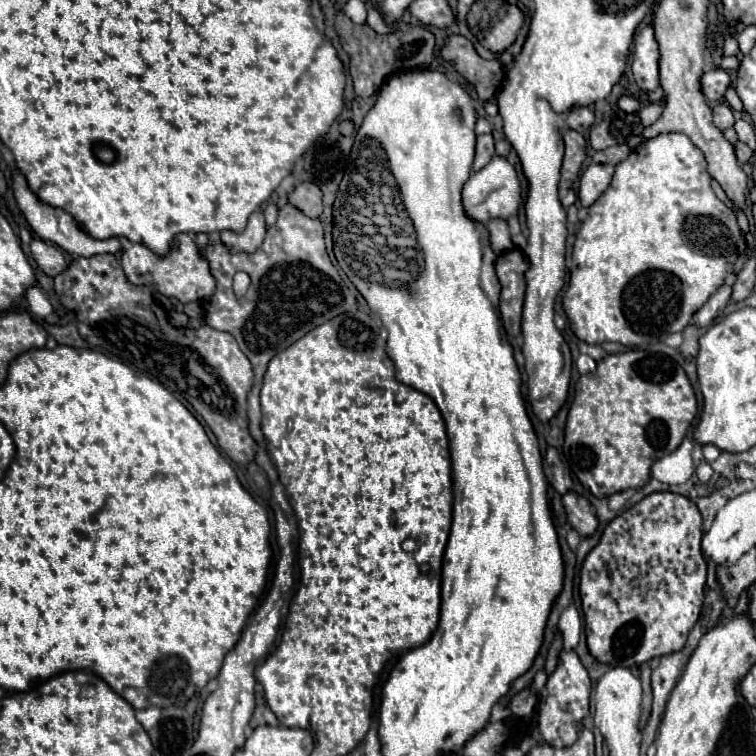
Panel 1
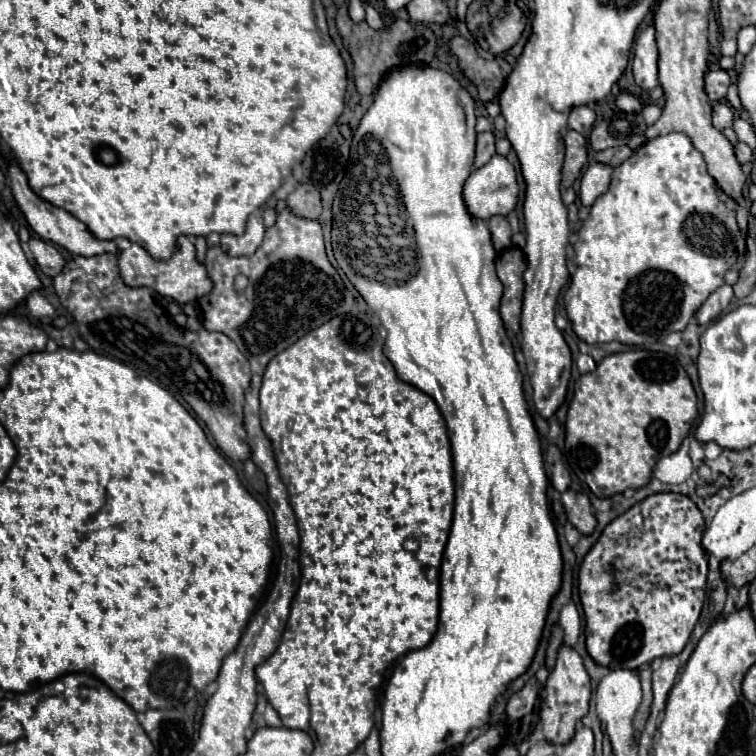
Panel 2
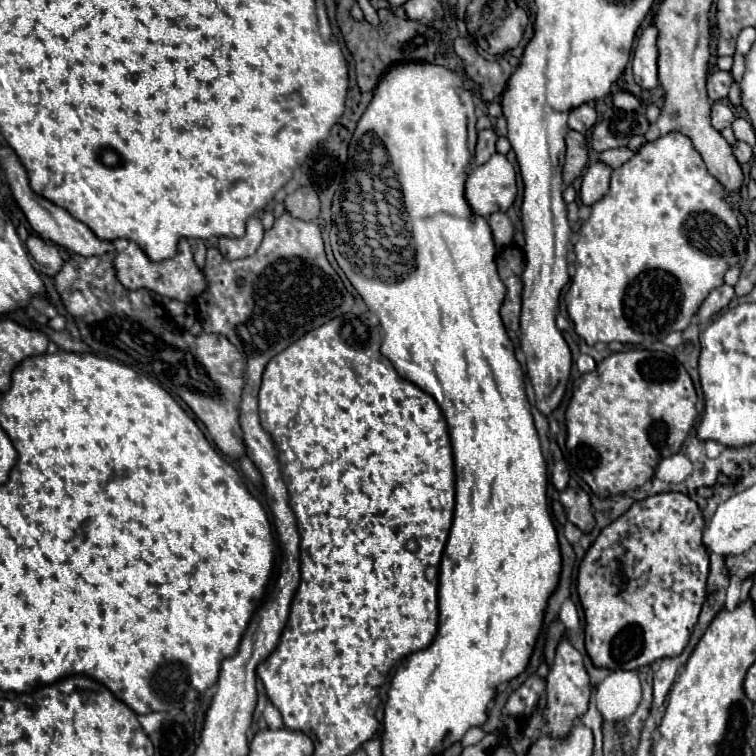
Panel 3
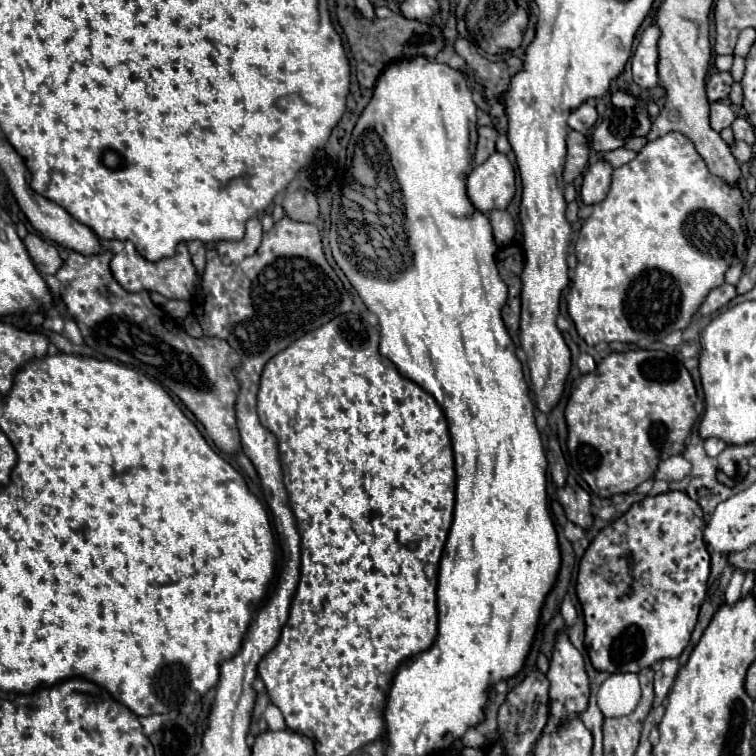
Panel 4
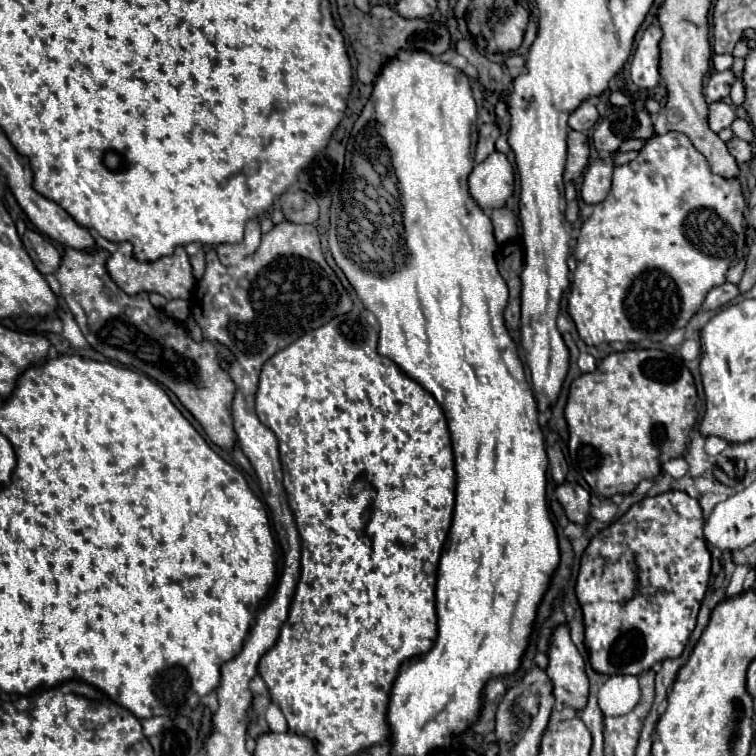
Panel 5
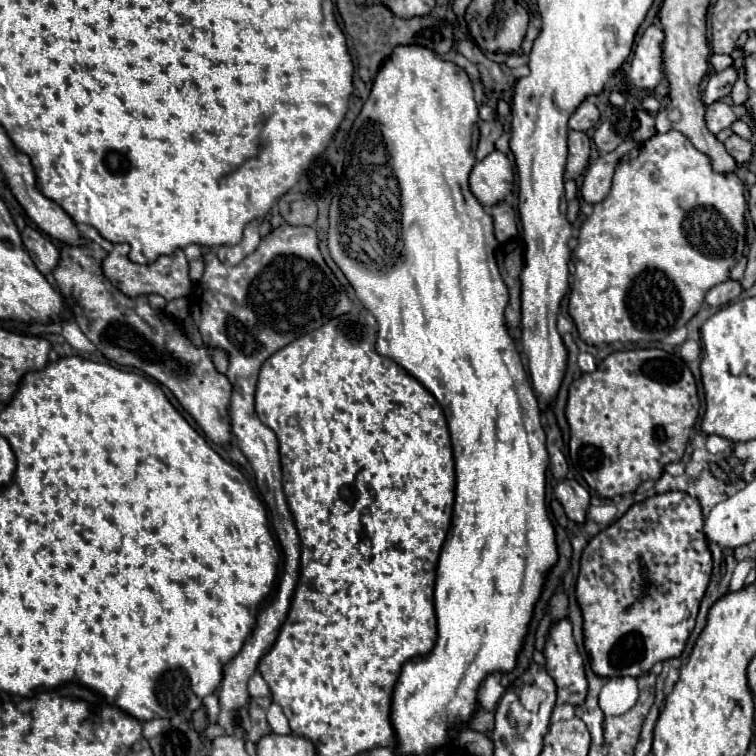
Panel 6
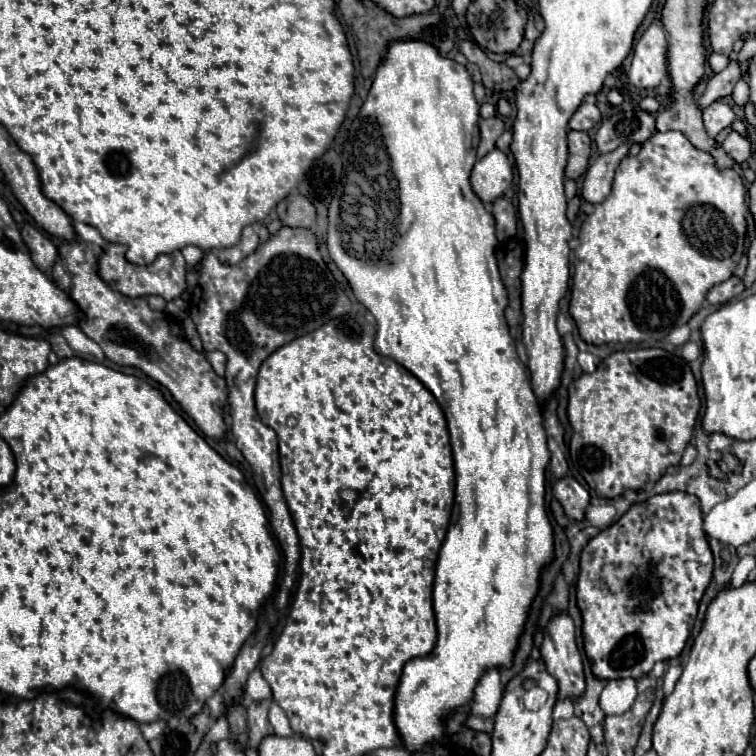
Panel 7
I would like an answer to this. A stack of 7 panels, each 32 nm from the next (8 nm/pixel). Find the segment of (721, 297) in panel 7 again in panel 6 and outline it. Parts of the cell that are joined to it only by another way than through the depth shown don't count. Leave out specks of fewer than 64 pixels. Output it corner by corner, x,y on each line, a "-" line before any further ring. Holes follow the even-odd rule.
726,280
726,282
718,284
718,286
714,286
706,294
706,302
708,302
708,306
720,308
720,306
728,304
730,300
734,300
740,292
742,292
742,284
738,280

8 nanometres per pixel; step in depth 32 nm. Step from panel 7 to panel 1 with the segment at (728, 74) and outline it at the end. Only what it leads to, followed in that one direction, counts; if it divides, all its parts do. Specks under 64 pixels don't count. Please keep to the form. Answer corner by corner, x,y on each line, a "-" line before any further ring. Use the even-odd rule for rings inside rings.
714,68
710,72
704,72
702,76
702,92
712,102
722,100
728,86
730,86
730,76
722,68

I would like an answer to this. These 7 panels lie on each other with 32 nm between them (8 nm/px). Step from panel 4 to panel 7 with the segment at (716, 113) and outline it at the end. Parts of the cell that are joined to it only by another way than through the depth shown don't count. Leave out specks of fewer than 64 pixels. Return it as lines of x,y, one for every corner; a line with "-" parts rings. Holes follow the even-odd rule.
720,100
712,102
708,108
704,108
702,118
704,118
704,128
706,128
706,132
708,132
710,138
716,138
716,134
722,128
730,126
736,120
732,108
726,102
720,102

